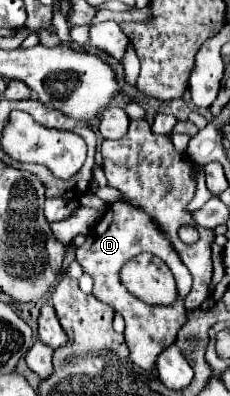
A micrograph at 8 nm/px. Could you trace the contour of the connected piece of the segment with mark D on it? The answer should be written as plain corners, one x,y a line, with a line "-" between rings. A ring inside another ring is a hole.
115,201
107,207
105,215
91,229
85,245
77,249
77,261
83,269
83,273
93,279
93,295
99,301
111,305
119,315
123,315
125,339
127,339
127,345
131,351
131,355
129,355
131,361
143,369
153,369
155,357
167,345
171,345
175,341
175,335
185,321
183,299
187,297
187,293
191,289
191,273
179,261
179,257
173,251
167,237
161,231
157,231
153,221
145,213
125,205
121,201
-
141,253
151,253
169,265
169,269
175,277
175,283
177,283
177,299
173,305
147,305
141,299
137,299
135,295
131,295
127,291
127,287
121,283
119,271
123,269
123,265
127,261
131,261
131,257
137,257

